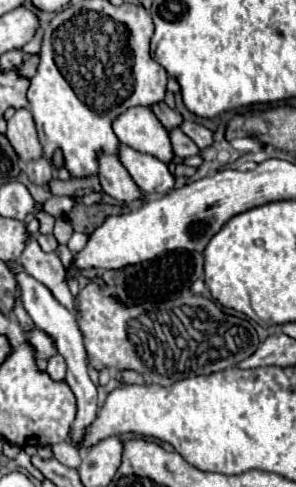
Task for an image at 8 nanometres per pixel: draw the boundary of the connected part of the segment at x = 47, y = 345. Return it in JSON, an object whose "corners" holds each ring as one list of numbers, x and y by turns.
{"corners":[[37,327,27,333,27,341,35,351,35,361,41,361,41,359,49,361,51,357,55,357,59,353,55,347,55,339]]}

